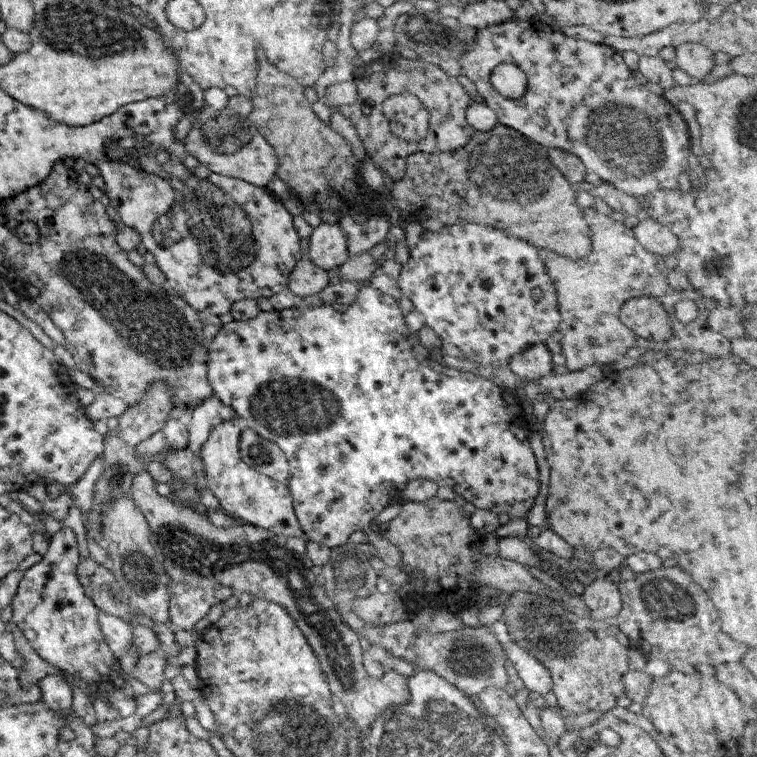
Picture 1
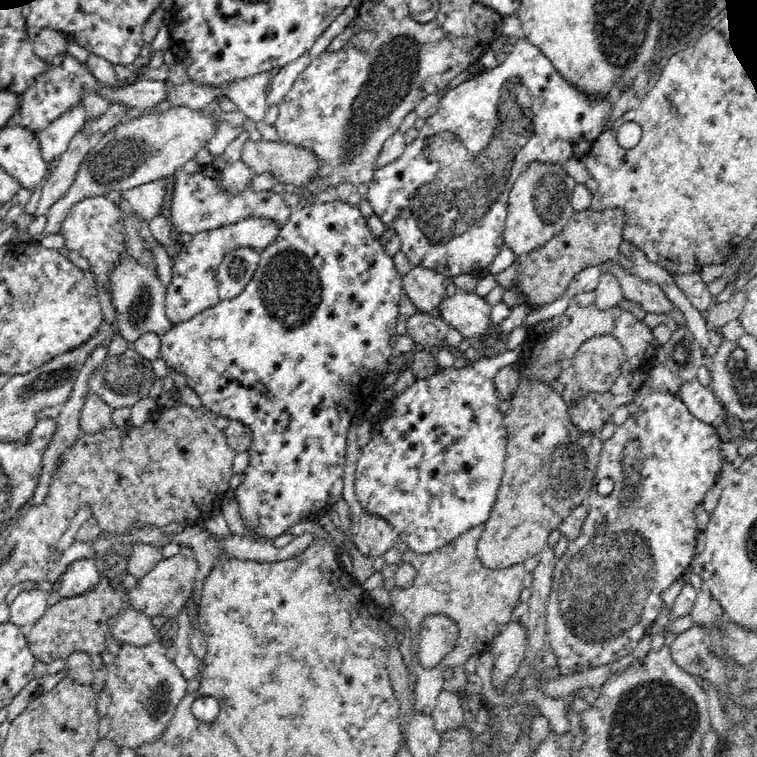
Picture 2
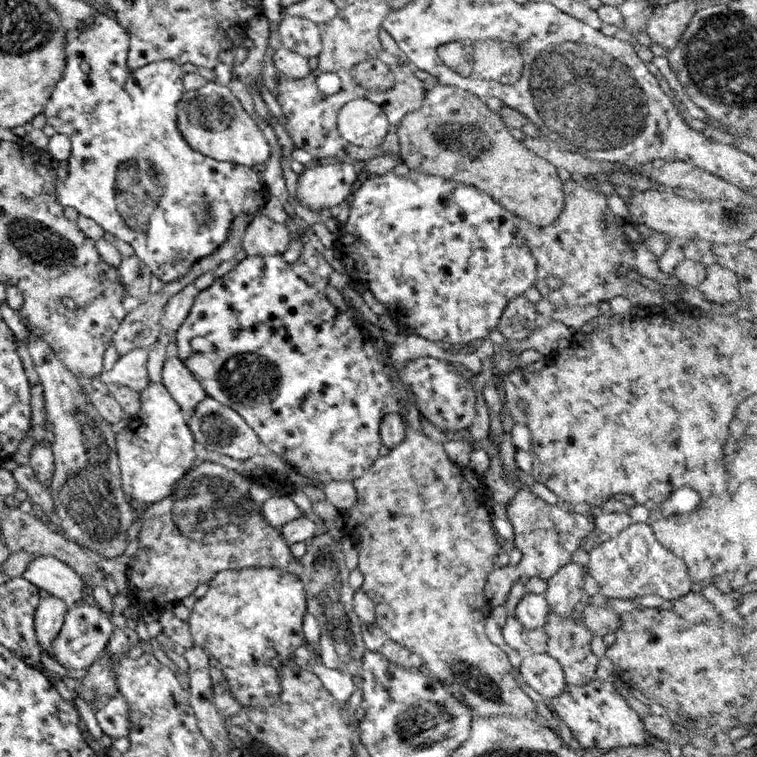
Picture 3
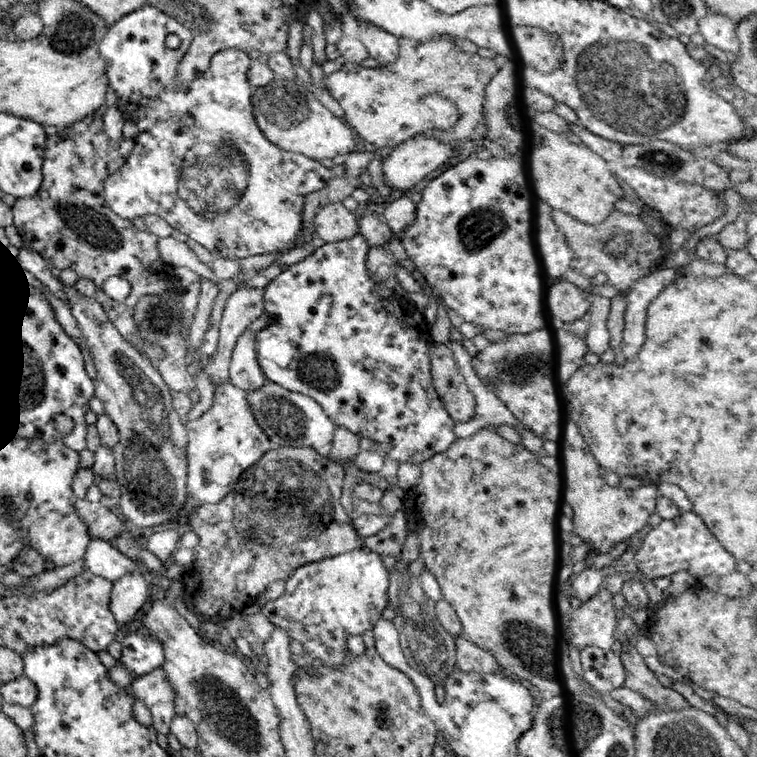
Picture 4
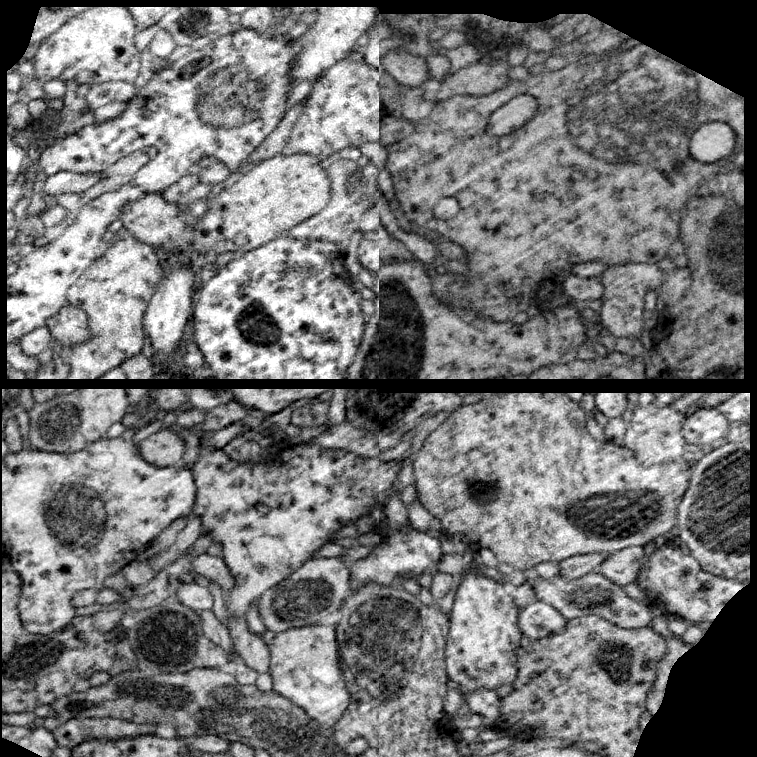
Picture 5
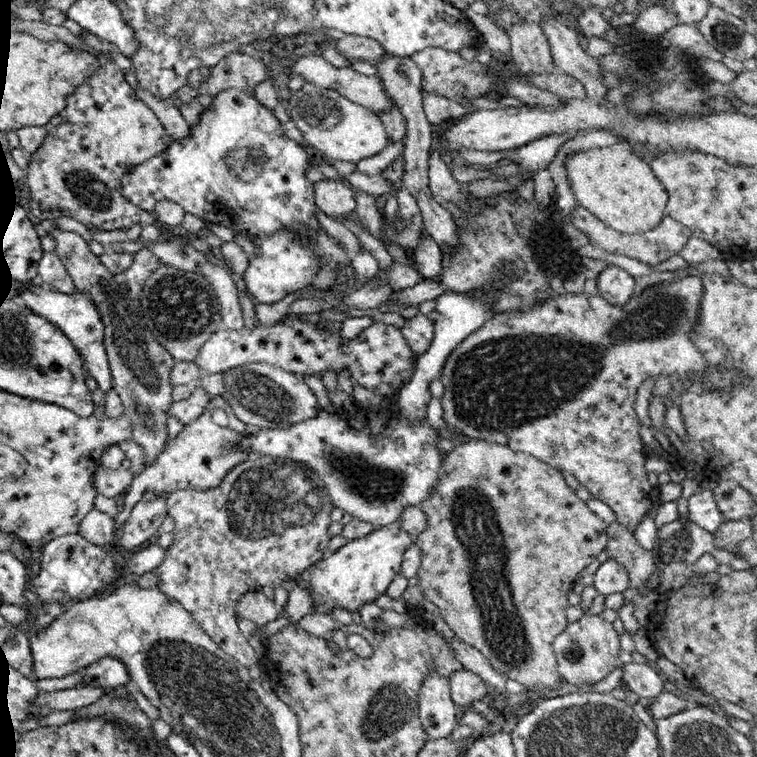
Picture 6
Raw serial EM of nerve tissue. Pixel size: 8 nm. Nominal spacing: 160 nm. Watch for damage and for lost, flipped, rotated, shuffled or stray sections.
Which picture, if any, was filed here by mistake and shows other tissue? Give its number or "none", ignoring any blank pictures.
none

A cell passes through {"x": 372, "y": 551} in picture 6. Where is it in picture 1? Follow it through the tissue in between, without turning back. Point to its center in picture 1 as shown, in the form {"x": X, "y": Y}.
{"x": 272, "y": 705}

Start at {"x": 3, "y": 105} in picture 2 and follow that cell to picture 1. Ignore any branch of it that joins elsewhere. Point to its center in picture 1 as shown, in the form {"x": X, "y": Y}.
{"x": 55, "y": 694}

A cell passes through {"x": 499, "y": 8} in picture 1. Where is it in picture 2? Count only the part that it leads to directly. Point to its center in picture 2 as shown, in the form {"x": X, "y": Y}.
{"x": 698, "y": 400}

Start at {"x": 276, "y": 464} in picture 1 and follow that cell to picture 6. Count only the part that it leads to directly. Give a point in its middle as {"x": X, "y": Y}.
{"x": 264, "y": 397}

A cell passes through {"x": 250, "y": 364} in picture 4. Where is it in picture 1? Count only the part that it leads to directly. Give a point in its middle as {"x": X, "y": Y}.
{"x": 250, "y": 496}

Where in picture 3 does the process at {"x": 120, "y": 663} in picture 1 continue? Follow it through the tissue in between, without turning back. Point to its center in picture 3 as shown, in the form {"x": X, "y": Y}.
{"x": 50, "y": 575}

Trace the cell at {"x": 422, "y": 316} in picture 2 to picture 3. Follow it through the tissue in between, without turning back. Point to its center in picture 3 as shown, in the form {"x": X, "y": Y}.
{"x": 312, "y": 266}

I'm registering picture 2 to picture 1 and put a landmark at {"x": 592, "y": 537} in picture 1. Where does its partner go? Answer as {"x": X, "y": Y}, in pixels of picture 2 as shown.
{"x": 205, "y": 613}

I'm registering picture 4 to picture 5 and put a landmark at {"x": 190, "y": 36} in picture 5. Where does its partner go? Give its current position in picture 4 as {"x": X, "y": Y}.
{"x": 662, "y": 19}

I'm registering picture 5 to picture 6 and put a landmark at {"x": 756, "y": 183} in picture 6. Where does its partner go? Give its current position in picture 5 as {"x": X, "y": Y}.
{"x": 344, "y": 70}

